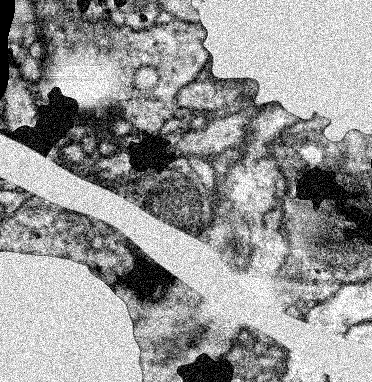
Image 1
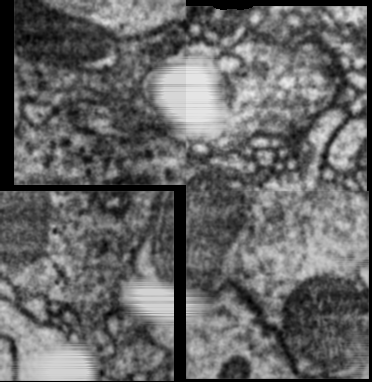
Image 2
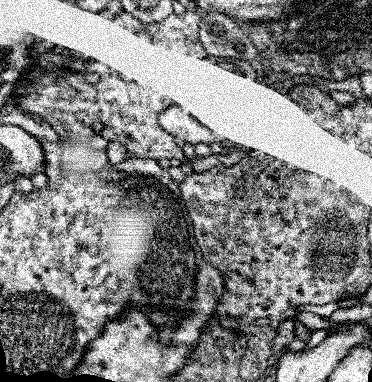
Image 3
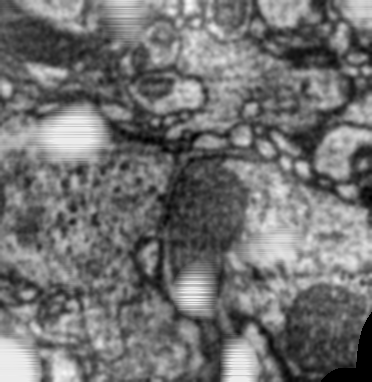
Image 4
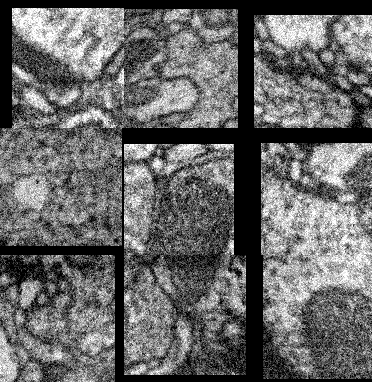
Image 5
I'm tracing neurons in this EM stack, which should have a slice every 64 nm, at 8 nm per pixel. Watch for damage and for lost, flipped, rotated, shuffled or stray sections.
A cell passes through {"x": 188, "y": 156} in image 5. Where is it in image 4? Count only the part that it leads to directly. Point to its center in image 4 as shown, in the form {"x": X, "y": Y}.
{"x": 211, "y": 143}

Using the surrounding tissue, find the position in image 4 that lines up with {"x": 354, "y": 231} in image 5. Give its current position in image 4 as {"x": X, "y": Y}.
{"x": 357, "y": 225}

